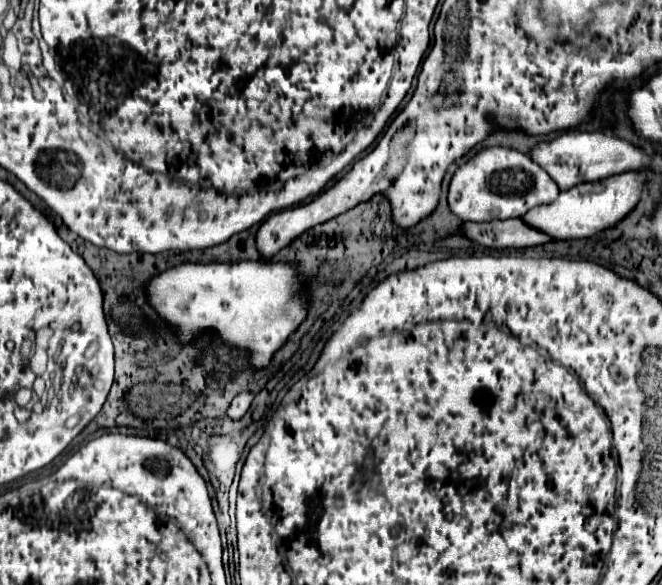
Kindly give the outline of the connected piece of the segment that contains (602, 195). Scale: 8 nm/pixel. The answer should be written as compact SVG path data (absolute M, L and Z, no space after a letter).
M636 171L612 175L602 181L592 181L592 183L580 183L564 193L552 203L538 205L530 209L522 221L534 227L536 231L542 231L550 235L550 239L580 239L580 237L592 237L594 233L616 225L622 217L626 217L634 205L638 203L642 195L642 183L644 177L638 175Z

